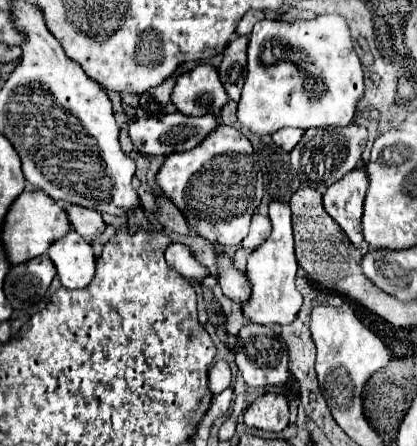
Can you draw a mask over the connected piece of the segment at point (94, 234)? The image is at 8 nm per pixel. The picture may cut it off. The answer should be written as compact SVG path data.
M73 205L73 207L67 207L67 215L71 219L73 229L85 241L93 241L93 239L97 239L105 231L105 221L103 221L101 213L93 211L93 209L85 209L85 207Z

